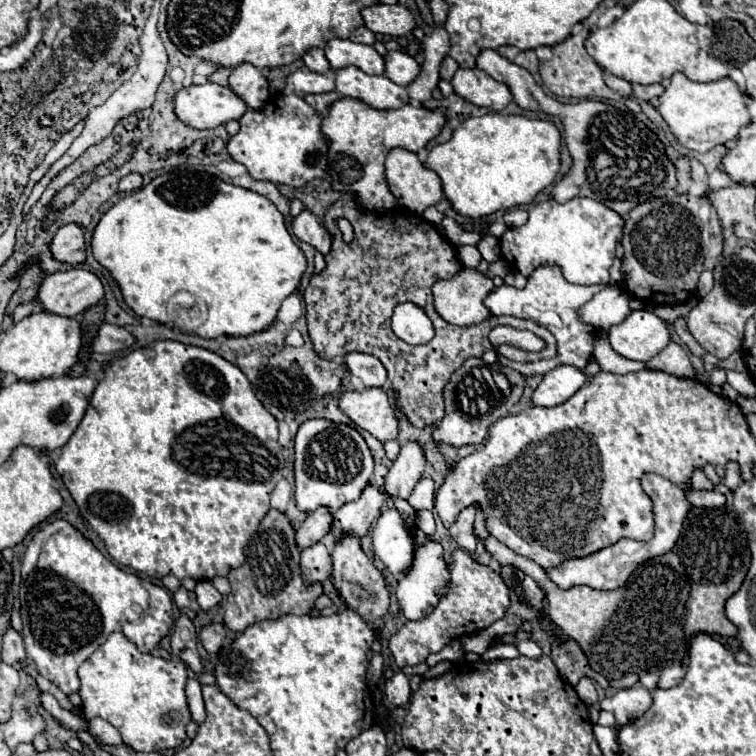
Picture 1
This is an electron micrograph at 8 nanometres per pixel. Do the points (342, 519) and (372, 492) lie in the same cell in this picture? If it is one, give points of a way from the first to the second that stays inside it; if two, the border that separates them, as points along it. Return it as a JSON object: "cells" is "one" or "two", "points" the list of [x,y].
{"cells":"one","points":[[362,513]]}

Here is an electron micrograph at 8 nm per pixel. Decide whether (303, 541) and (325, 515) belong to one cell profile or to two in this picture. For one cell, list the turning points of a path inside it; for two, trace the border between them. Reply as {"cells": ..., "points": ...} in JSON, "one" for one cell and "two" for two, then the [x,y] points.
{"cells":"one","points":[[313,529]]}

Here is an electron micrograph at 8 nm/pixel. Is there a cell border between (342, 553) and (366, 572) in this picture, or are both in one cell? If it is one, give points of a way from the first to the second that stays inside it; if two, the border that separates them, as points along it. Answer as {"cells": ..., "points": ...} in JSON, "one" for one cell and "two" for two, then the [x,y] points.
{"cells":"one","points":[[363,572]]}

